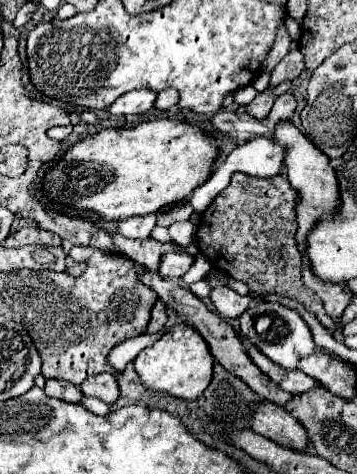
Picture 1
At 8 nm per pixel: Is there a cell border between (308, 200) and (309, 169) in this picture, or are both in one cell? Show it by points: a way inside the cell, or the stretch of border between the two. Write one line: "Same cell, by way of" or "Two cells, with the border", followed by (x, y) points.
Same cell, by way of (311, 185)

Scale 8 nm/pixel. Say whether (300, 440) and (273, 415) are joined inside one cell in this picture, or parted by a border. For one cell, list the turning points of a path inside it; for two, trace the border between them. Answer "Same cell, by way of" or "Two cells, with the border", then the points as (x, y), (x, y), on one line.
Same cell, by way of (289, 425)

